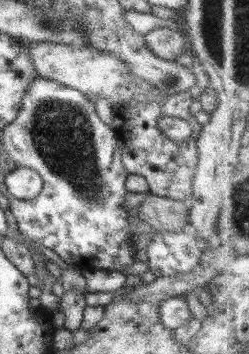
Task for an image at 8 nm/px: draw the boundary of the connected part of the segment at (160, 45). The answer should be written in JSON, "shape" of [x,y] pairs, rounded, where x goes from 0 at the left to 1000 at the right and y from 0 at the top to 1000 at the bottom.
{"shape":[[[622,76],[578,102],[578,116],[590,138],[647,167],[703,169],[719,155],[751,147],[751,113],[727,88]]]}

